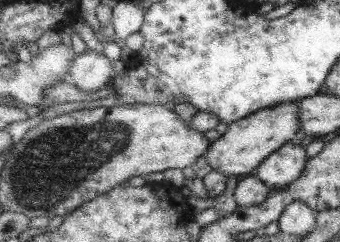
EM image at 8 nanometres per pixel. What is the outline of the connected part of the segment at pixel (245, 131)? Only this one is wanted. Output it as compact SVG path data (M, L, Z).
M285 101L279 103L279 106L259 110L247 118L228 125L227 131L212 142L205 158L214 169L219 170L226 178L236 176L242 179L250 175L255 176L256 170L270 154L276 153L282 146L301 135L300 101Z

